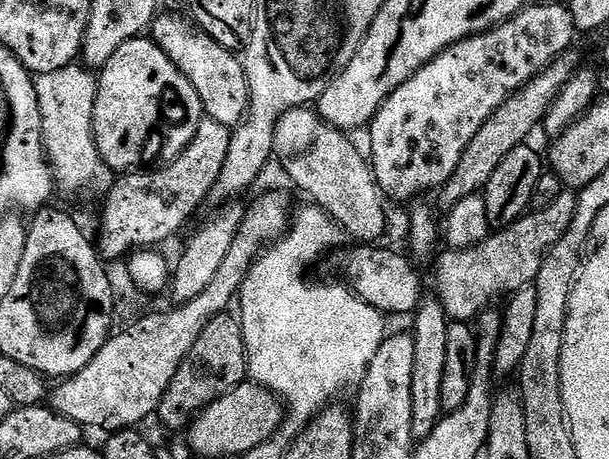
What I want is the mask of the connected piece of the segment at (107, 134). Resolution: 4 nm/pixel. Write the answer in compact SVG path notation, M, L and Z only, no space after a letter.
M141 35L132 41L122 43L122 47L118 47L118 51L114 51L114 55L110 55L110 59L105 63L98 73L99 85L97 87L97 101L94 103L93 113L93 135L96 137L98 151L101 153L101 159L111 170L117 174L123 175L129 171L136 171L141 168L143 161L156 161L157 166L173 165L176 157L183 151L190 142L196 137L198 131L198 123L204 120L206 114L204 105L198 99L198 91L194 91L194 87L190 83L190 79L186 79L186 75L182 75L182 71L176 64L166 56L156 42L147 36Z

